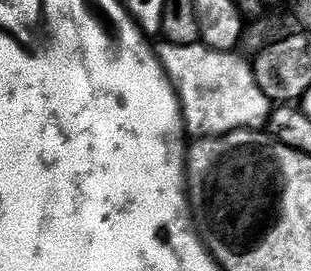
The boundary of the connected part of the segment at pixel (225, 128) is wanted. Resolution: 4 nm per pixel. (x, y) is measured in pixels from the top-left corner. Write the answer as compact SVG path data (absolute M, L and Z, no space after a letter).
M166 41L160 44L155 47L155 56L161 61L175 92L179 95L179 103L183 107L183 126L192 140L208 139L234 131L263 131L268 126L273 104L269 97L265 97L265 93L261 93L261 85L257 85L252 64L248 61L246 63L239 53L218 51L207 47L201 41L193 45L173 45Z

